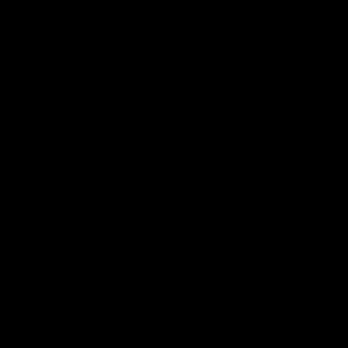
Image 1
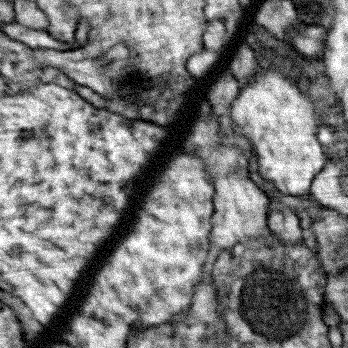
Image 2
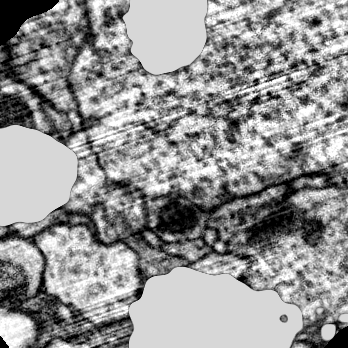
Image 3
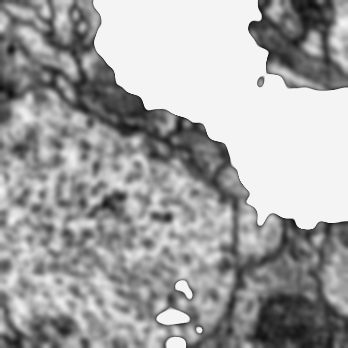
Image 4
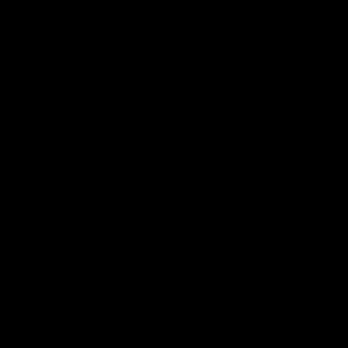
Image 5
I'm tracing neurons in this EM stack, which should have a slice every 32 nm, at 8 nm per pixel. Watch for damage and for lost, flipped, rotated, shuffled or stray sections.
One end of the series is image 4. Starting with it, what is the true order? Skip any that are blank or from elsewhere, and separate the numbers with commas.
4, 2, 3

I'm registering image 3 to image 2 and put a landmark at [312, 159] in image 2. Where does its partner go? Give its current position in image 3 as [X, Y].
[58, 282]

